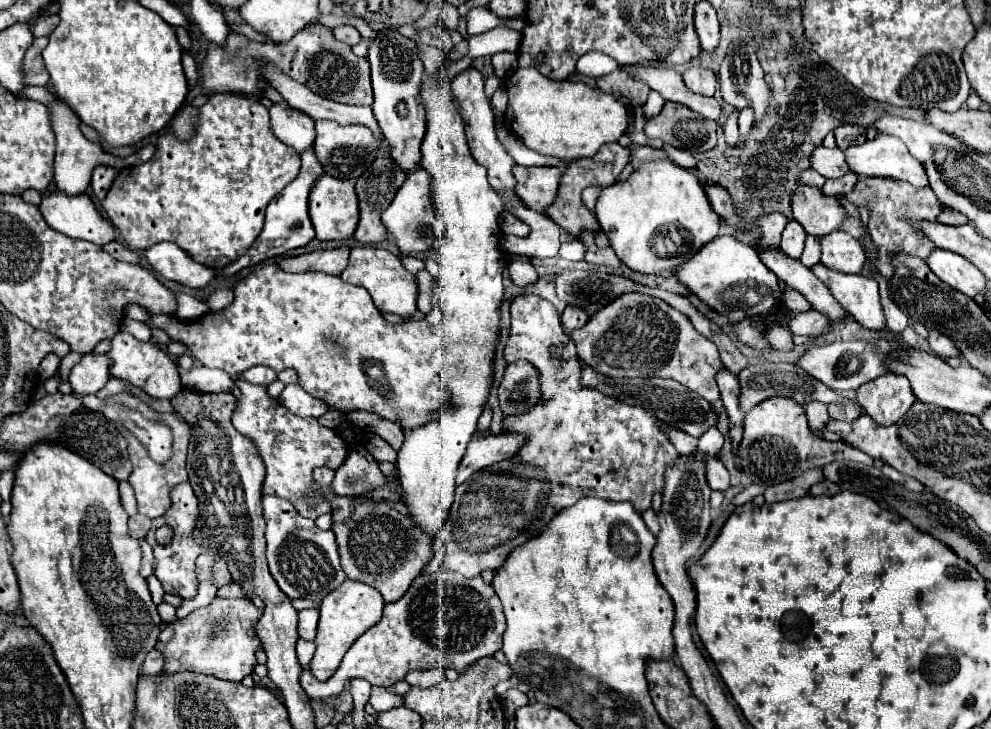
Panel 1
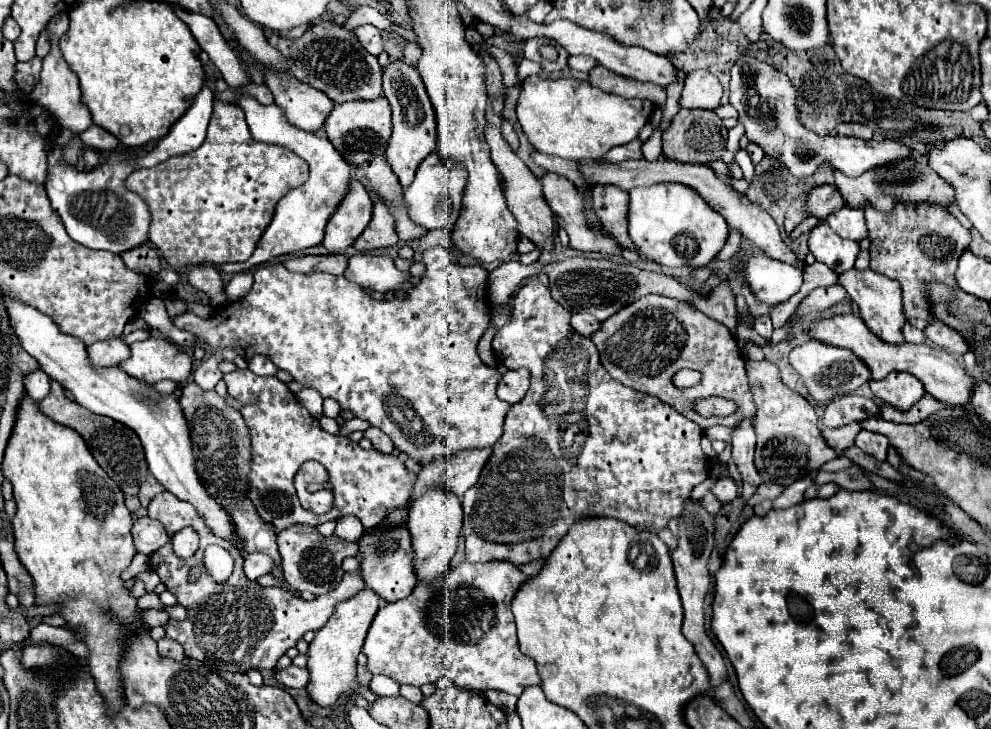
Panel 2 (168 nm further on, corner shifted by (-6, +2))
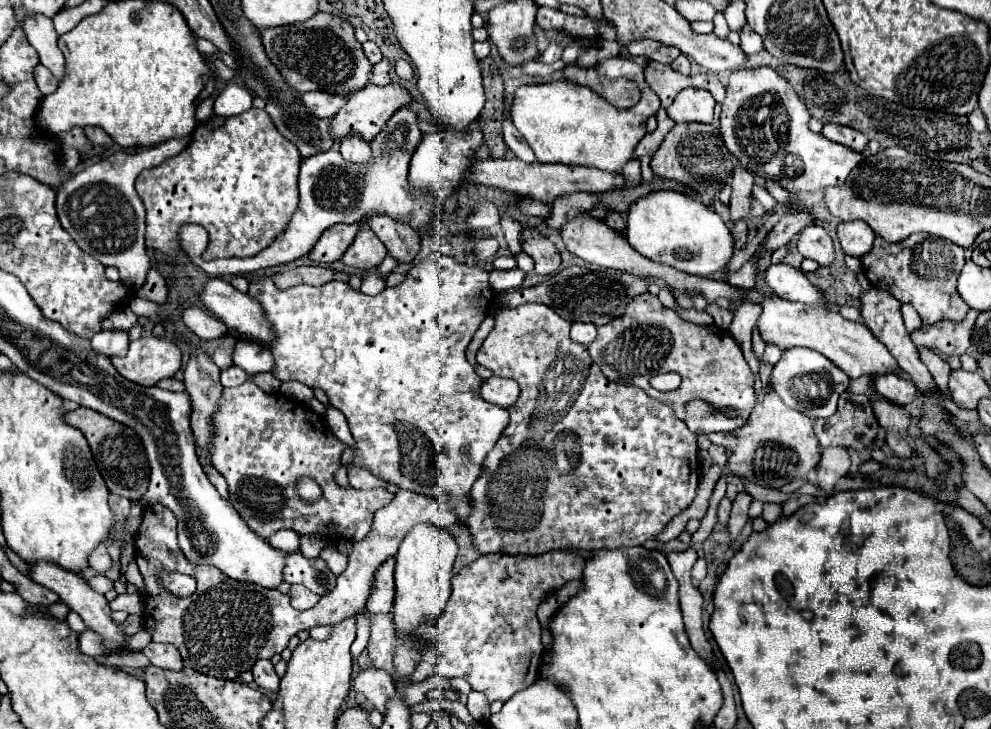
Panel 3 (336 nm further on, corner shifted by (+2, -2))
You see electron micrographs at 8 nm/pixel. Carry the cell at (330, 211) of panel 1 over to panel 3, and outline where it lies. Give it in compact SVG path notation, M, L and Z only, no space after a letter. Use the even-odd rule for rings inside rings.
M334 225L332 229L326 229L322 233L322 237L318 239L318 243L314 245L314 249L308 253L308 257L316 263L334 263L338 261L344 251L350 247L350 243L354 241L356 233L358 233L360 225Z

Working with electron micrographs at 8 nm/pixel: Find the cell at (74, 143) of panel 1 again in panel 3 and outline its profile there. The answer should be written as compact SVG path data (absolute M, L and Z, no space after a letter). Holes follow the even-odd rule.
M32 15L22 21L22 29L30 45L38 51L40 63L48 67L54 73L54 77L60 81L60 77L64 75L64 55L56 45L58 33L52 25L52 19L44 15Z

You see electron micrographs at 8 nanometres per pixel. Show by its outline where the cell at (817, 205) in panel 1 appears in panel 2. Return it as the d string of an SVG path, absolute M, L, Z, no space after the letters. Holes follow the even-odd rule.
M844 205L842 209L832 211L826 217L826 223L834 233L838 233L844 239L862 241L868 235L866 223L864 223L864 211L862 209L852 209L850 205Z

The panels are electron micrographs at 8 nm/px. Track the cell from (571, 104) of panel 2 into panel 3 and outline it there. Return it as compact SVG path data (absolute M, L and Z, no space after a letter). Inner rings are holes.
M620 55L596 63L596 71L606 79L624 77L642 89L642 99L632 109L618 109L584 85L552 81L520 87L512 105L512 121L540 163L584 165L620 173L646 133L646 119L660 109L660 99L646 83L644 70L644 65L637 65Z

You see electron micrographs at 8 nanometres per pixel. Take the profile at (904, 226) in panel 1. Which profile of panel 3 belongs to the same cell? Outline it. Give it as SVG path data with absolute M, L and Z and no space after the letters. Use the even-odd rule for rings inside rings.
M876 237L874 249L862 257L862 269L872 287L886 289L892 293L900 303L912 305L918 313L922 323L936 323L942 319L950 321L964 321L970 307L960 299L956 289L958 275L964 267L964 249L958 245L948 245L946 253L934 253L930 261L922 261L916 253L904 253L904 245L886 243L884 239Z

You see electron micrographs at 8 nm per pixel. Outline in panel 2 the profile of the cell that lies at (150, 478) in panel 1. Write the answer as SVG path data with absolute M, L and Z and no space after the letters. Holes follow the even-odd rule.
M148 473L146 481L140 485L140 493L138 493L138 499L140 499L142 507L148 507L148 503L152 501L152 497L158 495L158 493L162 493L162 491L166 491L166 489L152 477L152 473Z

